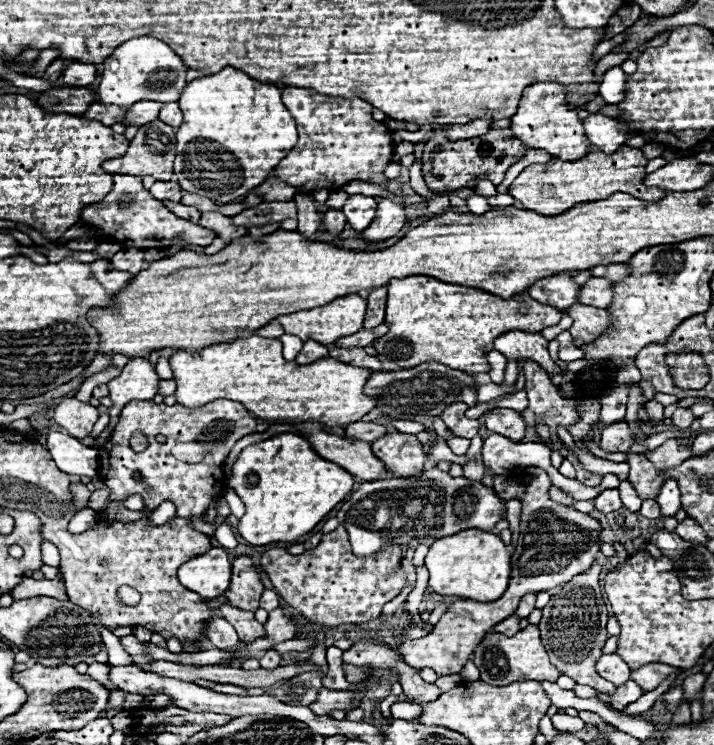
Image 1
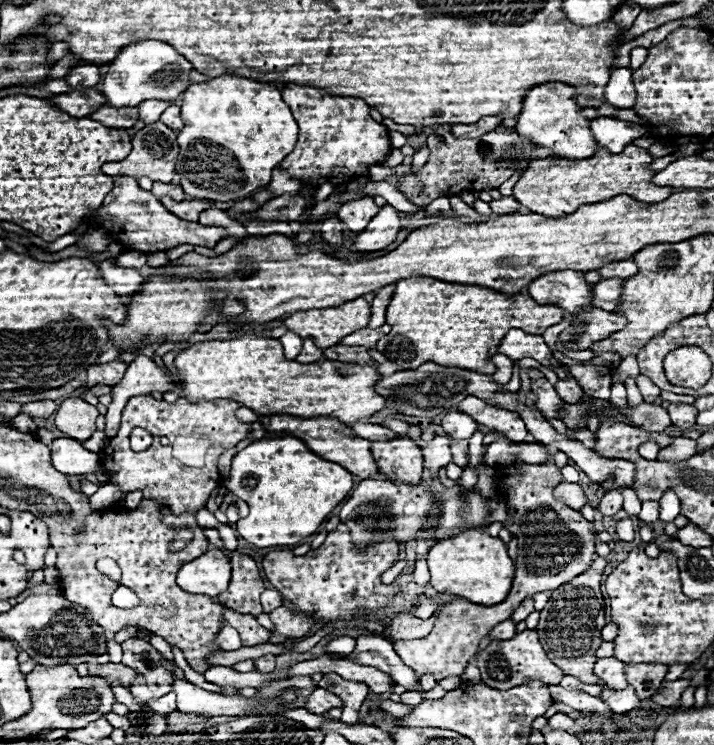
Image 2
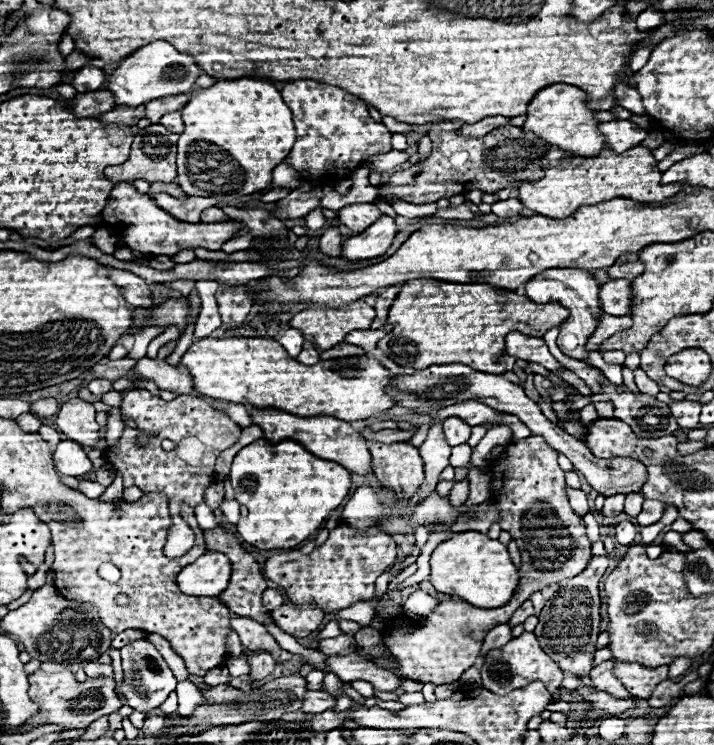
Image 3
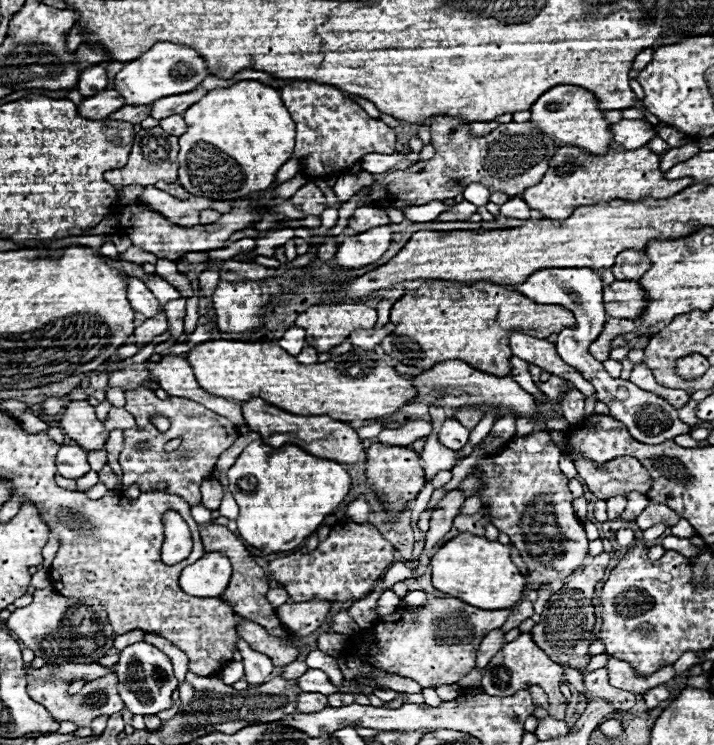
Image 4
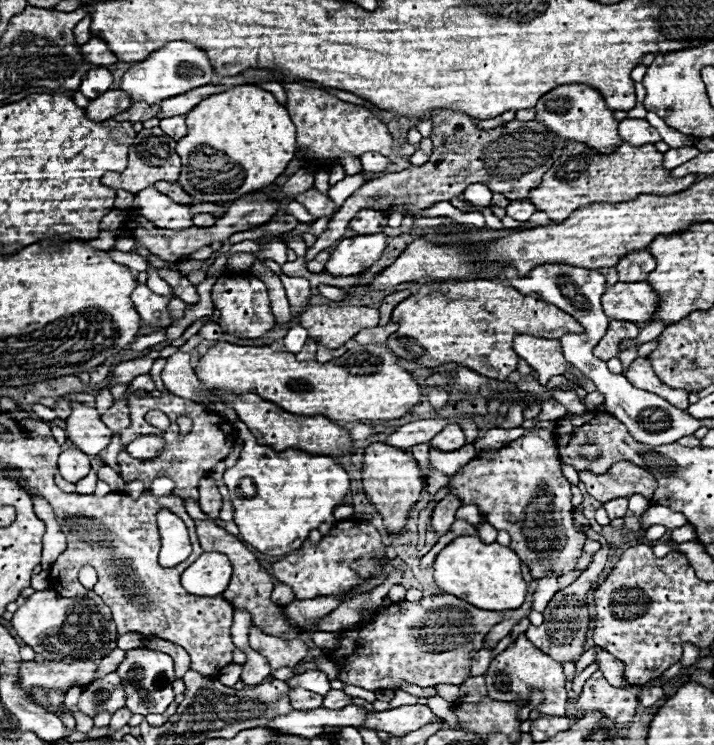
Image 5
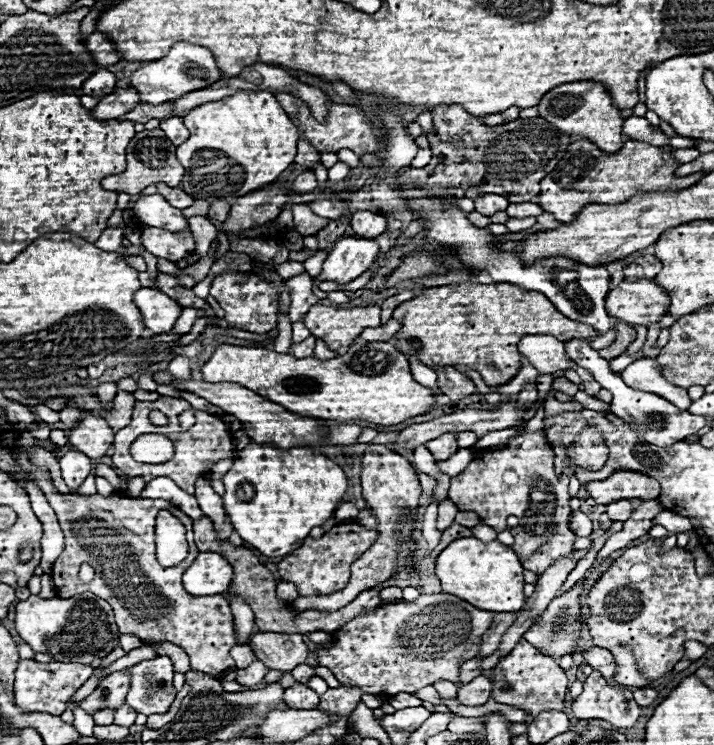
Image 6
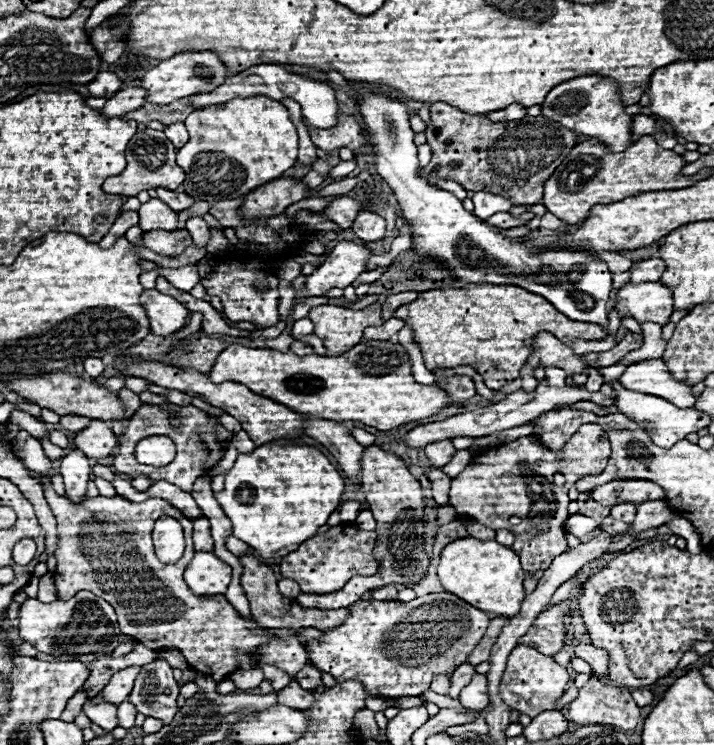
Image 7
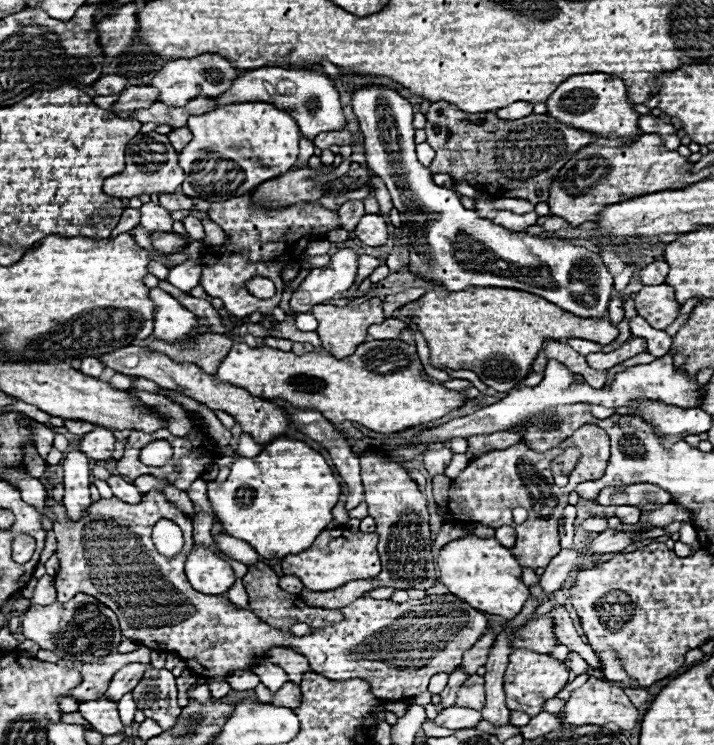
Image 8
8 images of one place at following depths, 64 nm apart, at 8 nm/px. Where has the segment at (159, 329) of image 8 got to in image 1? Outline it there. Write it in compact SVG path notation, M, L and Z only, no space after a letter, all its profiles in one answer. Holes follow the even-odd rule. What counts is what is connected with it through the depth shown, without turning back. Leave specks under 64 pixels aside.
M96 260L90 264L92 266L92 272L94 272L94 278L106 288L110 290L110 294L114 292L120 292L120 288L126 288L128 286L128 280L132 280L134 274L130 272L122 272L122 270L114 270L110 260Z

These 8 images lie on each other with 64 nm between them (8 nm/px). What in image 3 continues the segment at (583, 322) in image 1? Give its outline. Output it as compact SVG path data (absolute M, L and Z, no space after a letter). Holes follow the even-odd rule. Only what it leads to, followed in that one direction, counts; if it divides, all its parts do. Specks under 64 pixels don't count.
M602 314L596 332L590 336L590 340L586 344L586 350L588 352L600 350L600 344L604 344L604 340L608 340L608 336L614 336L616 332L622 332L622 330L628 330L628 328L632 328L632 318L630 316Z

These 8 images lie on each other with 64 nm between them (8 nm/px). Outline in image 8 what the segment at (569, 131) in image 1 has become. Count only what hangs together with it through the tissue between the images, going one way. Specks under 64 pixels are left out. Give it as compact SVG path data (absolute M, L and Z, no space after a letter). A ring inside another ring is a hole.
M572 76L572 80L564 80L556 88L556 92L548 98L548 116L570 124L578 130L586 130L598 136L618 136L618 138L634 138L640 136L640 128L636 128L636 120L640 118L634 112L634 104L628 100L628 92L624 80L618 76Z

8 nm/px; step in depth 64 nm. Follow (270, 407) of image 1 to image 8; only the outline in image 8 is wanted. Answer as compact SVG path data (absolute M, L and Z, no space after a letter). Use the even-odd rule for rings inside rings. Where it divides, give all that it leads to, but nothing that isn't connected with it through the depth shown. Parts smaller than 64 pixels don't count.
M370 340L342 360L320 352L296 356L268 346L248 348L246 344L234 344L222 360L216 378L236 384L252 396L266 400L282 398L296 408L314 408L330 422L350 420L380 434L402 432L438 420L466 402L462 392L424 380L416 346L402 340Z

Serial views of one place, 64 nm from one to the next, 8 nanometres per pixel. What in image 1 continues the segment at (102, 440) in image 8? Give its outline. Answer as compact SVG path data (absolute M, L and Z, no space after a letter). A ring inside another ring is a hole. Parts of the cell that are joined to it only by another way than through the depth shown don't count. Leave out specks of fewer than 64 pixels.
M64 398L54 408L54 422L64 428L64 432L76 436L78 440L86 438L92 432L94 422L98 420L98 408L76 398Z

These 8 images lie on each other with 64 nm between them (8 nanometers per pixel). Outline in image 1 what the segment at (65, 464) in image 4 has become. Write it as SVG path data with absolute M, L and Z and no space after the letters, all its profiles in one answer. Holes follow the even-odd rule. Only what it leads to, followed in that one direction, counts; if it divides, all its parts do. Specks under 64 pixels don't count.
M50 432L46 448L52 454L52 460L56 466L72 476L98 476L100 462L98 462L98 450L84 446L78 438Z

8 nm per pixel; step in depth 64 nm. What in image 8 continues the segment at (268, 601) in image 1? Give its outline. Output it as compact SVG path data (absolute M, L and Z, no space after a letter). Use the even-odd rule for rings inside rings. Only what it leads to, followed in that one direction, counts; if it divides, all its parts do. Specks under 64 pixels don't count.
M282 576L280 588L290 594L300 594L304 590L304 584L300 584L300 578L296 578L296 576Z

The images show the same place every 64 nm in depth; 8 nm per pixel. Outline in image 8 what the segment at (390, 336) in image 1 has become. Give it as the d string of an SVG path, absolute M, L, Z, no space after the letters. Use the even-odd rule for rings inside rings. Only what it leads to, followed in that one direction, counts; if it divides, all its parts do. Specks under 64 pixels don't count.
M470 286L460 292L432 290L432 292L426 292L422 298L418 298L416 302L402 306L402 314L412 318L418 324L418 330L428 342L432 366L442 364L444 368L452 368L452 370L472 370L478 374L478 378L486 386L498 392L510 392L516 386L516 382L524 380L532 372L532 362L548 338L552 340L584 338L596 344L612 344L620 334L618 326L610 324L608 318L572 316L570 312L564 312L556 304L544 300L542 296L534 296L522 290L512 290L512 288Z

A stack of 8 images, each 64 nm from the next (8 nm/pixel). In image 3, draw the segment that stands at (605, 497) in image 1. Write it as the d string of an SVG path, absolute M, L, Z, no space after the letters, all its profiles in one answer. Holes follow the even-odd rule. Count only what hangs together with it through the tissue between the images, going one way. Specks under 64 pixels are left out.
M616 494L616 496L608 496L606 498L606 506L604 506L604 514L606 516L618 516L620 512L624 512L624 494Z

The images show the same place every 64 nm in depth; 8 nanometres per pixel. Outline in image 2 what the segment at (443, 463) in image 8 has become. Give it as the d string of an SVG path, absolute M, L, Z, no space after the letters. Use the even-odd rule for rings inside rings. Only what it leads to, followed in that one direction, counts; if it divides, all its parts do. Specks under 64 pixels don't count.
M452 410L444 416L442 428L446 430L448 436L452 436L458 442L458 440L468 440L474 434L474 430L478 428L478 424L470 416Z

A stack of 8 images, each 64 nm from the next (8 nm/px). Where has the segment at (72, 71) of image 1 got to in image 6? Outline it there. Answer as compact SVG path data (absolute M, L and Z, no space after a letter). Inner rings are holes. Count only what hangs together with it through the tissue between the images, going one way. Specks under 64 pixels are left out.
M98 70L96 74L92 74L84 84L82 84L82 90L84 94L88 96L106 96L108 92L114 92L116 90L116 76L108 70Z

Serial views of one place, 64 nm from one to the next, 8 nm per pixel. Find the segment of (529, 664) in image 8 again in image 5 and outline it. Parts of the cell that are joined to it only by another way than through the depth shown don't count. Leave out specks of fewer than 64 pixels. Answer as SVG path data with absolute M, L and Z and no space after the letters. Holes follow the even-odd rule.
M520 636L510 648L506 648L496 660L492 660L486 672L488 696L492 700L528 700L534 690L546 694L546 712L552 716L566 714L566 676L562 674L562 664L552 660L548 654L538 650L526 636Z

